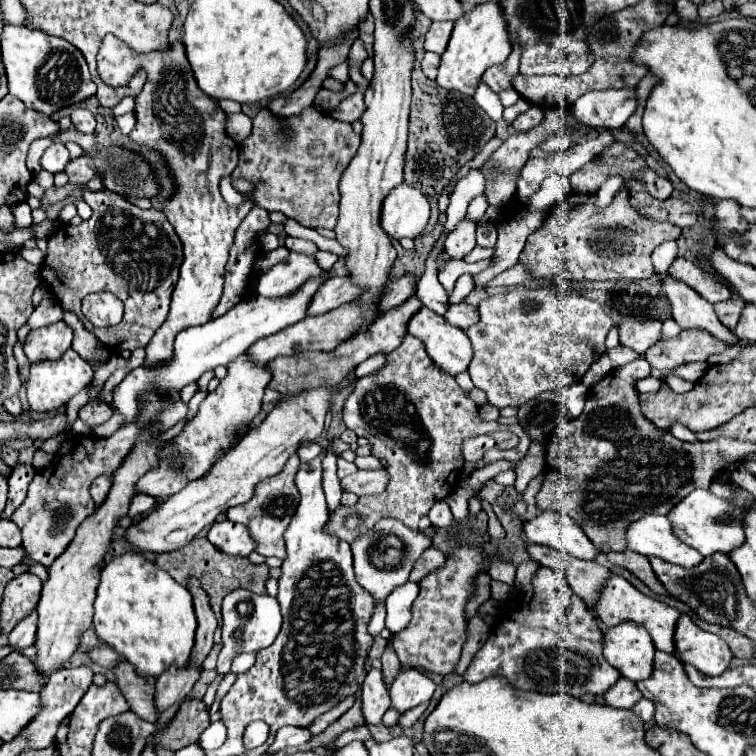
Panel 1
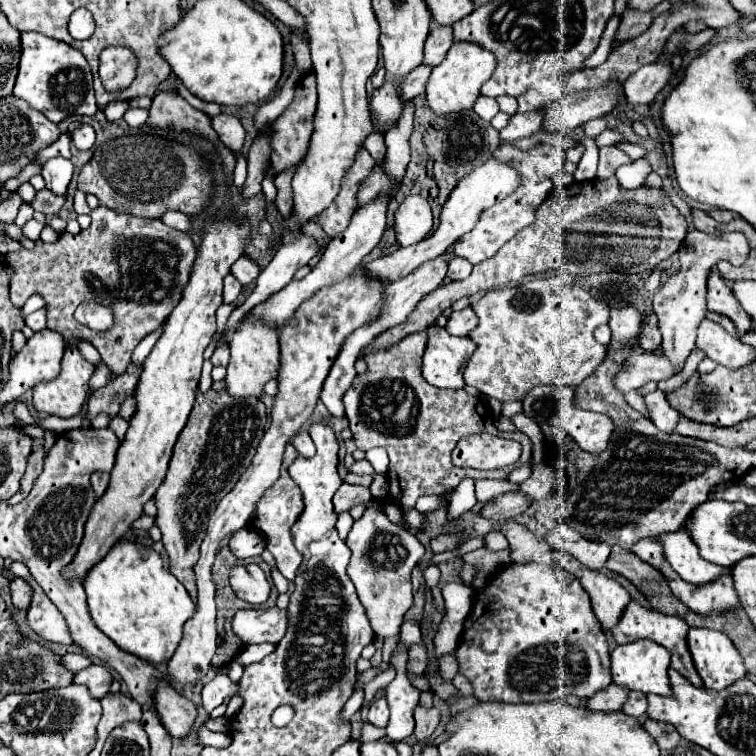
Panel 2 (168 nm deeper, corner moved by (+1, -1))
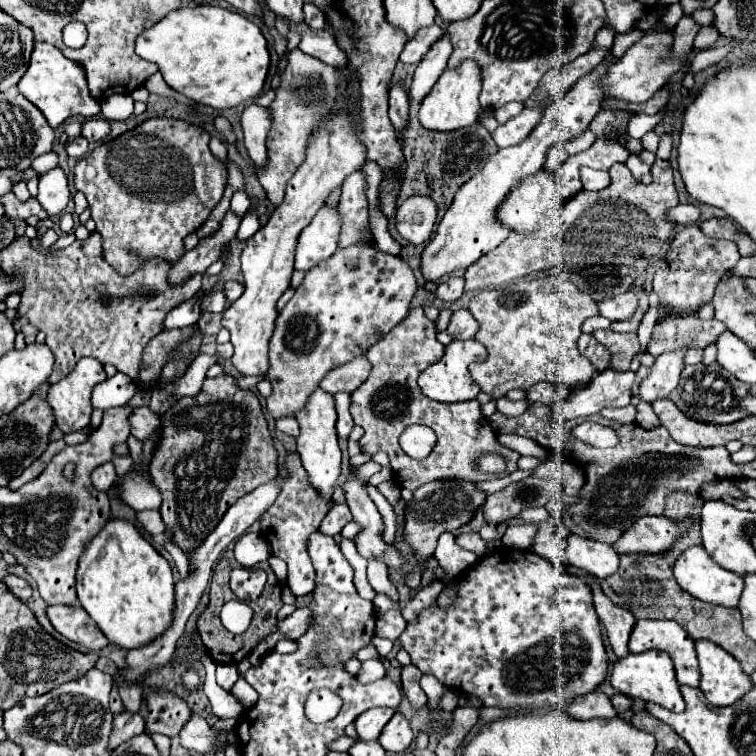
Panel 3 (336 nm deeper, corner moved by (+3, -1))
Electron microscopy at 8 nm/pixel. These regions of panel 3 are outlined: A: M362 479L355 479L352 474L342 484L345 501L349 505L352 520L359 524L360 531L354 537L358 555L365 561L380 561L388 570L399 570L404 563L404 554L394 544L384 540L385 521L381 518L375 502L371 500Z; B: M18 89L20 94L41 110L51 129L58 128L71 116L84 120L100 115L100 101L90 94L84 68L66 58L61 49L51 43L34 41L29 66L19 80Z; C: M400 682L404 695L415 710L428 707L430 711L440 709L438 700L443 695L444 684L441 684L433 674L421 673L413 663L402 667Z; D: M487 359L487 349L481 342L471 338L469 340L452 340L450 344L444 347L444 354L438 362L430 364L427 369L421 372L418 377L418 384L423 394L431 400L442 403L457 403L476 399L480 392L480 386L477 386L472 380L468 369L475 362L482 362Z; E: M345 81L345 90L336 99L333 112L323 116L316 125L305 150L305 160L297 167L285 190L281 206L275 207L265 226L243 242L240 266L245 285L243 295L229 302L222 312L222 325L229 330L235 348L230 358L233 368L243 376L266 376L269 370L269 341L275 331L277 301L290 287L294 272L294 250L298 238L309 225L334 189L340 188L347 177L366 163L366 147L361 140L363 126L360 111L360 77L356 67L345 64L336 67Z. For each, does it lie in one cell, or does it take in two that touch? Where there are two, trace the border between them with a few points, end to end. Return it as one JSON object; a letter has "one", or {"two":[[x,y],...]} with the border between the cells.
{"A":"one","B":"one","C":{"two":[[422,673],[419,676],[419,684],[426,696],[426,705]]},"D":"one","E":"one"}

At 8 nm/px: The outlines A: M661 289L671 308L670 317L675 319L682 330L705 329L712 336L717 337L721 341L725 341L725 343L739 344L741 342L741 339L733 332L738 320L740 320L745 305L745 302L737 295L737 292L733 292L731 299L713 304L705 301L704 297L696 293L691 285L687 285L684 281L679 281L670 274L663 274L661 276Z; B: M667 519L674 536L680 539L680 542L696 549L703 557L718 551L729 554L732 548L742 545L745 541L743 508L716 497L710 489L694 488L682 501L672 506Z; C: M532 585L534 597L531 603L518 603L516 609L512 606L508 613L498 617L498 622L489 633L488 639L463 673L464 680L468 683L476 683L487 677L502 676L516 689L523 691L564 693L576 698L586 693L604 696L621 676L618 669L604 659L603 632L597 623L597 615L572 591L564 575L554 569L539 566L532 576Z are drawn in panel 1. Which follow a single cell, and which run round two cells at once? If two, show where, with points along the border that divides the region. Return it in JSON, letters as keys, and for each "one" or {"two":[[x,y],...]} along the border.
{"A":{"two":[[713,304],[713,311],[717,318],[732,331]]},"B":"one","C":"one"}

